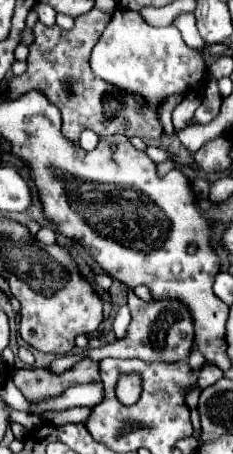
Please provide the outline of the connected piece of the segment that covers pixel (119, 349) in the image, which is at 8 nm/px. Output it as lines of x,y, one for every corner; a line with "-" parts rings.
128,289
126,293
128,293
128,307
132,313
132,323
128,327
126,339
108,343
98,349
88,349
86,353
80,355
70,353
64,357
56,357
50,365
54,373
70,369
76,361
82,361
84,357
92,357
94,361
102,361
106,357
118,357
118,359
142,359
142,361
164,361
164,363
186,361
190,357
190,351
194,347
194,325
192,325
192,315
188,315
188,307
180,305
180,301
176,299
168,299
168,301
152,299
146,303
140,297
136,297
132,289

